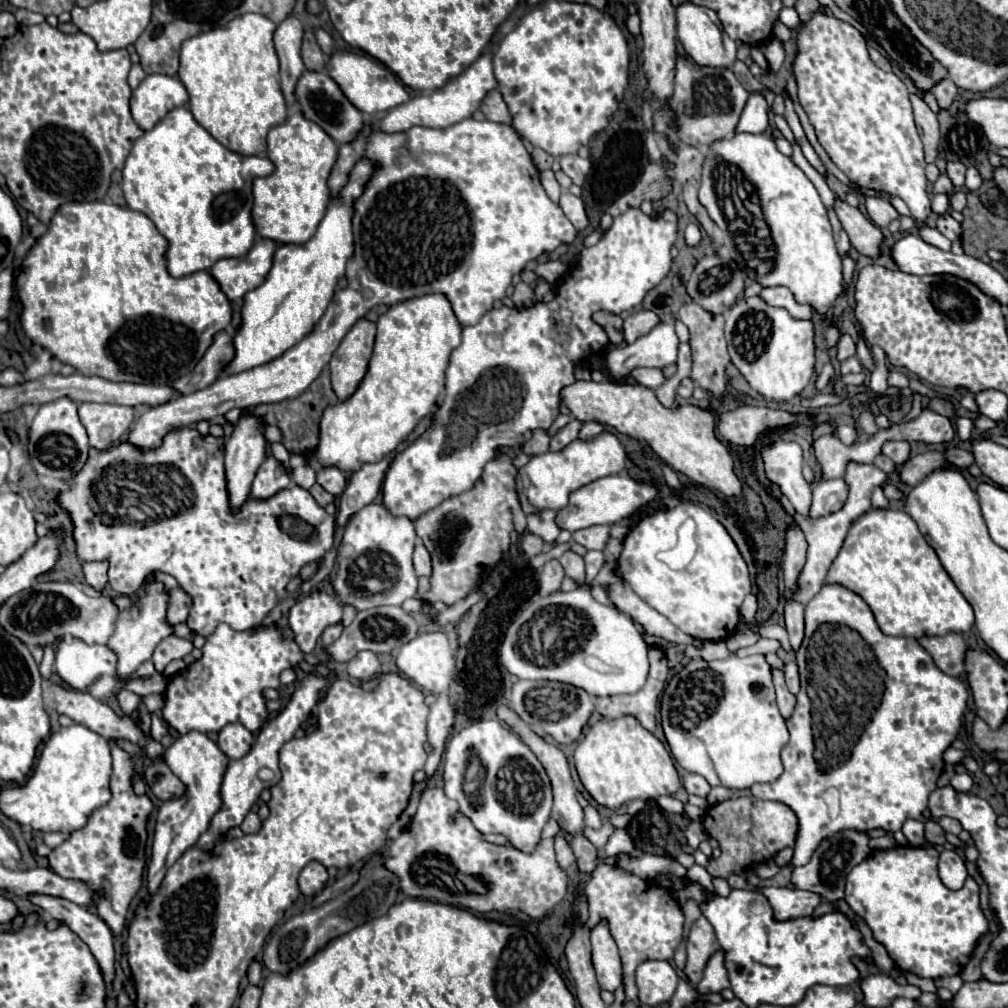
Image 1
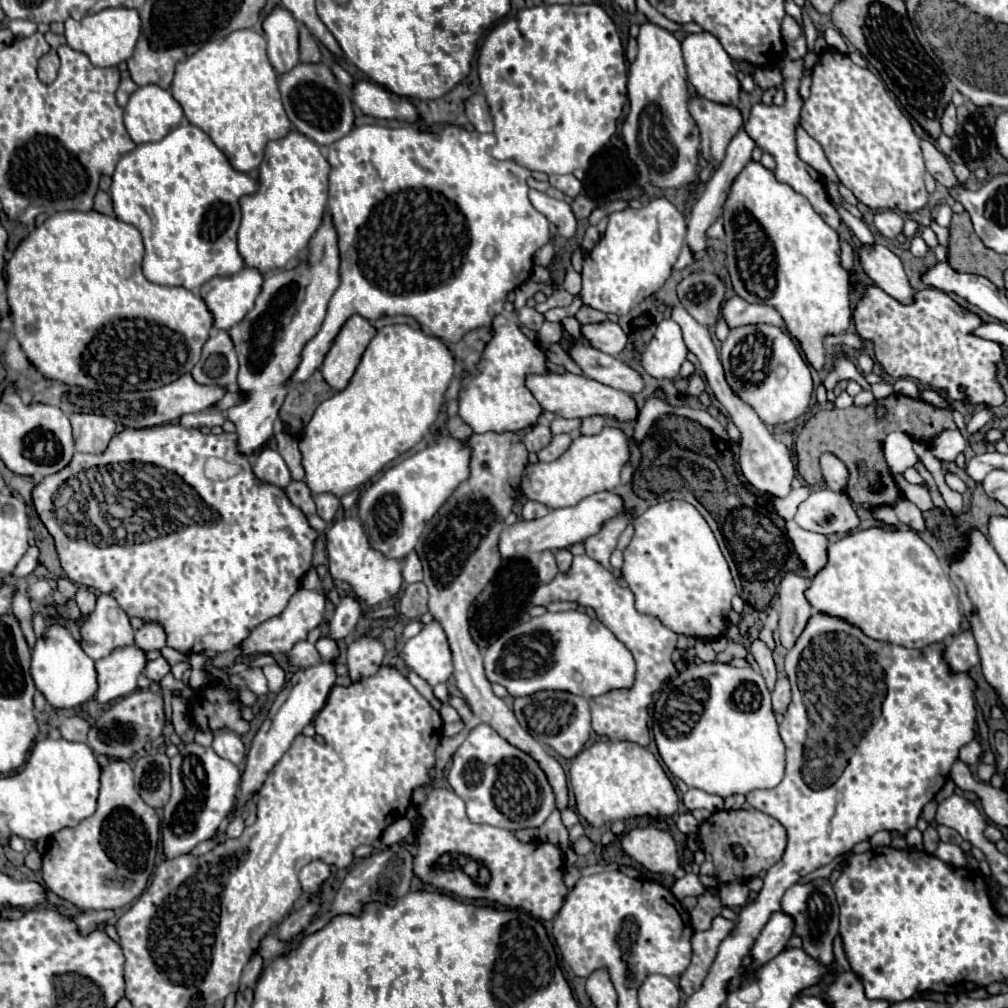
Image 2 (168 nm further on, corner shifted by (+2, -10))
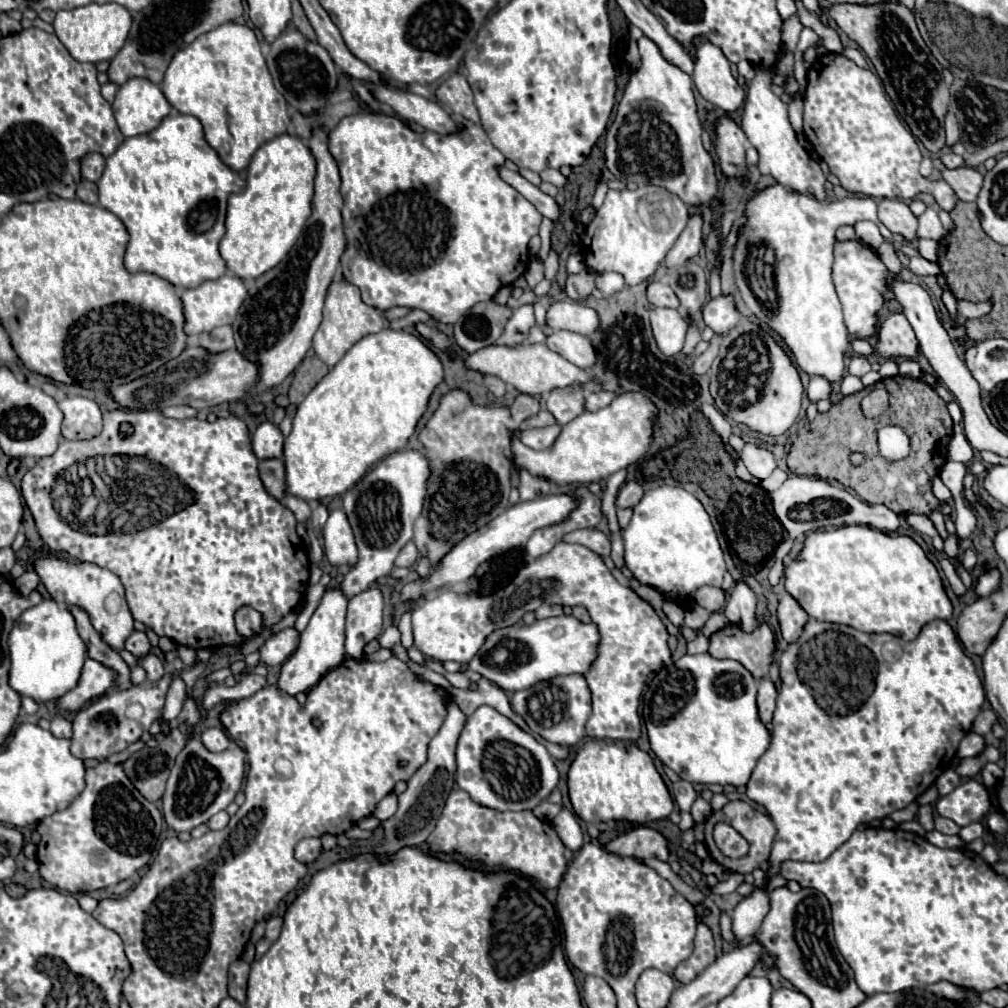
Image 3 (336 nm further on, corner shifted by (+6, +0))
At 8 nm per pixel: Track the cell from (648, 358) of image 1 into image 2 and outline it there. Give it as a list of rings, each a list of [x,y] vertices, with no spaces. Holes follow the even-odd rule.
[[[671,319],[661,321],[643,353],[645,371],[655,379],[675,379],[685,357],[687,347],[683,343],[679,325]]]

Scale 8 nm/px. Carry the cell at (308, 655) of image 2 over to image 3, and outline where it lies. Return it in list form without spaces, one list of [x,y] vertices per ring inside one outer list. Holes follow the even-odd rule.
[[[295,627],[283,629],[263,643],[261,659],[267,665],[281,665],[293,655],[297,645],[299,645],[299,631]]]

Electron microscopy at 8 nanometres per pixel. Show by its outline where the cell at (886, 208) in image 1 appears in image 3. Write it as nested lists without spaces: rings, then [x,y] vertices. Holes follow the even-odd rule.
[[[881,199],[879,201],[879,221],[891,231],[903,235],[907,241],[917,235],[917,217],[911,213],[907,203],[901,199]]]

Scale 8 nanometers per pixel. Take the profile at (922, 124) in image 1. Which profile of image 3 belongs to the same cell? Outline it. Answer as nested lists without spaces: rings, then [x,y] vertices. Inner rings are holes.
[[[933,157],[935,169],[941,173],[941,177],[951,185],[955,195],[961,201],[975,201],[979,187],[983,183],[983,175],[977,169],[971,167],[959,167],[959,169],[947,169],[939,157]]]

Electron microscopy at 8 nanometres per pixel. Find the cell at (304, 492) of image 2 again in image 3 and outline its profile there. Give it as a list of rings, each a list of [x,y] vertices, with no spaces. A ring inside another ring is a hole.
[[[265,459],[259,463],[259,475],[263,479],[263,485],[271,495],[277,499],[287,495],[287,483],[285,483],[285,463],[283,459]]]

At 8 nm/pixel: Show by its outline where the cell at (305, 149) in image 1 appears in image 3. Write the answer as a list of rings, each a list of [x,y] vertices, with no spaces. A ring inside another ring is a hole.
[[[283,133],[257,149],[249,165],[245,191],[229,197],[227,233],[219,251],[231,273],[245,281],[257,279],[291,251],[311,215],[315,175],[317,161],[311,149],[295,135]]]

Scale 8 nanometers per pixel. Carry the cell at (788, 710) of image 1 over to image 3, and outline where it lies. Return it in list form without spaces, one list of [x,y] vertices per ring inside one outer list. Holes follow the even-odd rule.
[[[737,583],[735,589],[731,591],[731,599],[727,601],[723,613],[739,629],[743,629],[745,633],[753,633],[759,627],[755,617],[757,615],[755,605],[757,605],[755,593],[745,583]]]

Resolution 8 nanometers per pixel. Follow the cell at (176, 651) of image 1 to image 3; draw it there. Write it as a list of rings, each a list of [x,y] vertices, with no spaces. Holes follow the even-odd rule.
[[[147,653],[145,657],[141,657],[141,659],[139,659],[139,665],[147,671],[147,679],[149,679],[149,681],[161,679],[163,673],[165,673],[163,661],[161,661],[157,655],[153,655],[153,653]]]

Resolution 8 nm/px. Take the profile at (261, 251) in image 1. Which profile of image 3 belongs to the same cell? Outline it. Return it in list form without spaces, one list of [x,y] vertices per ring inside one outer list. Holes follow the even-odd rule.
[[[227,273],[227,275],[219,277],[219,279],[203,281],[195,289],[183,289],[183,291],[179,291],[179,297],[181,297],[183,307],[185,307],[185,319],[187,319],[185,331],[187,331],[189,337],[195,337],[195,335],[203,333],[203,331],[211,331],[215,327],[233,323],[235,311],[241,307],[241,303],[247,297],[247,287],[245,287],[245,281],[241,277]]]

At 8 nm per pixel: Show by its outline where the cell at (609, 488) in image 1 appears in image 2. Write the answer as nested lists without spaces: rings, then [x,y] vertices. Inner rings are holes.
[[[601,491],[601,493],[593,493],[585,499],[581,499],[577,505],[573,507],[561,507],[561,509],[551,509],[545,517],[541,519],[531,519],[531,521],[517,521],[513,525],[503,527],[503,533],[499,535],[499,555],[501,559],[511,559],[511,557],[525,557],[527,553],[541,553],[545,549],[563,549],[563,547],[571,547],[573,543],[581,543],[587,537],[595,535],[603,523],[611,517],[615,517],[619,511],[623,509],[623,501],[619,495],[609,493],[609,491]]]

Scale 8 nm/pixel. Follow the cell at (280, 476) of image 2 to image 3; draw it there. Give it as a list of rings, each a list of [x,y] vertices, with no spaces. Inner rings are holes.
[[[265,421],[253,435],[253,451],[257,459],[281,459],[283,457],[283,435],[277,425]]]

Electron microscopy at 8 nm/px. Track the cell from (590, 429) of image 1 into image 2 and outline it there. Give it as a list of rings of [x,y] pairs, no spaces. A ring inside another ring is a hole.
[[[599,415],[585,417],[583,425],[581,425],[581,433],[583,435],[595,435],[595,433],[599,433],[603,429],[603,425],[605,425],[605,417],[599,417]]]

